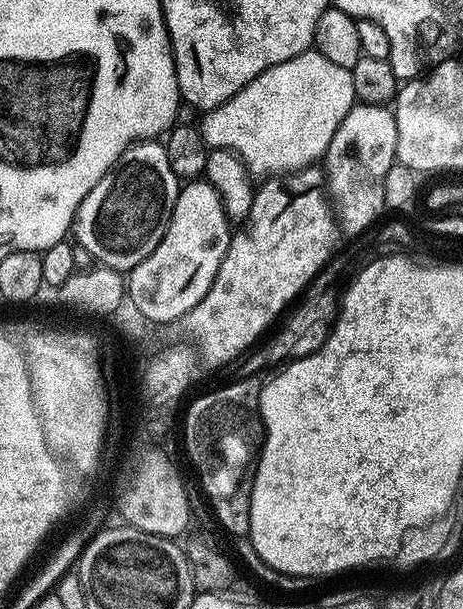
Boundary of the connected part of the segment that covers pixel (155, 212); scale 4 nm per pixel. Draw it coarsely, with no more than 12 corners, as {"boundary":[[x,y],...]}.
{"boundary":[[144,139],[79,203],[90,258],[134,269],[169,226],[179,178]]}

